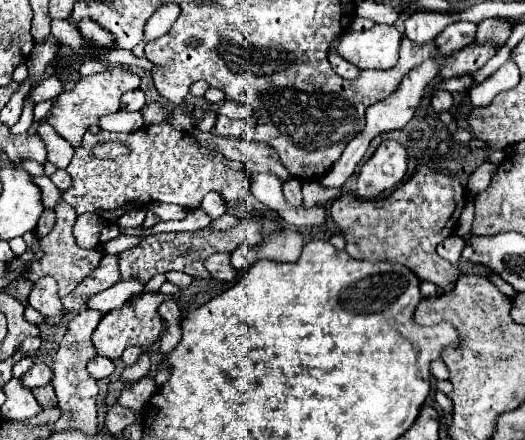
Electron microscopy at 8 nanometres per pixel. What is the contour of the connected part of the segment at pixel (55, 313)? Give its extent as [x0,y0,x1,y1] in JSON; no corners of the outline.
[29,277,63,327]

